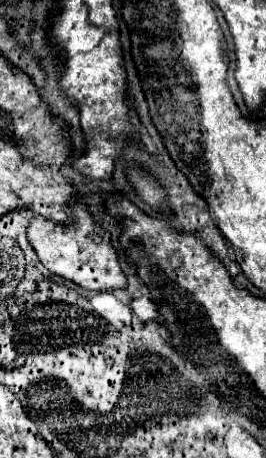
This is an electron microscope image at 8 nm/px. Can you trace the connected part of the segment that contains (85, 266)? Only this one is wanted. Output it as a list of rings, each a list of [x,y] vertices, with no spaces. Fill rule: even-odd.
[[[36,216],[28,226],[28,240],[36,250],[40,262],[52,274],[72,280],[74,284],[96,292],[126,288],[128,280],[120,268],[118,254],[110,242],[110,234],[102,232],[102,236],[98,236],[96,242],[90,242],[90,234],[94,234],[94,224],[90,222],[90,218],[80,218],[80,216],[76,216],[74,226],[56,224],[42,216]]]

